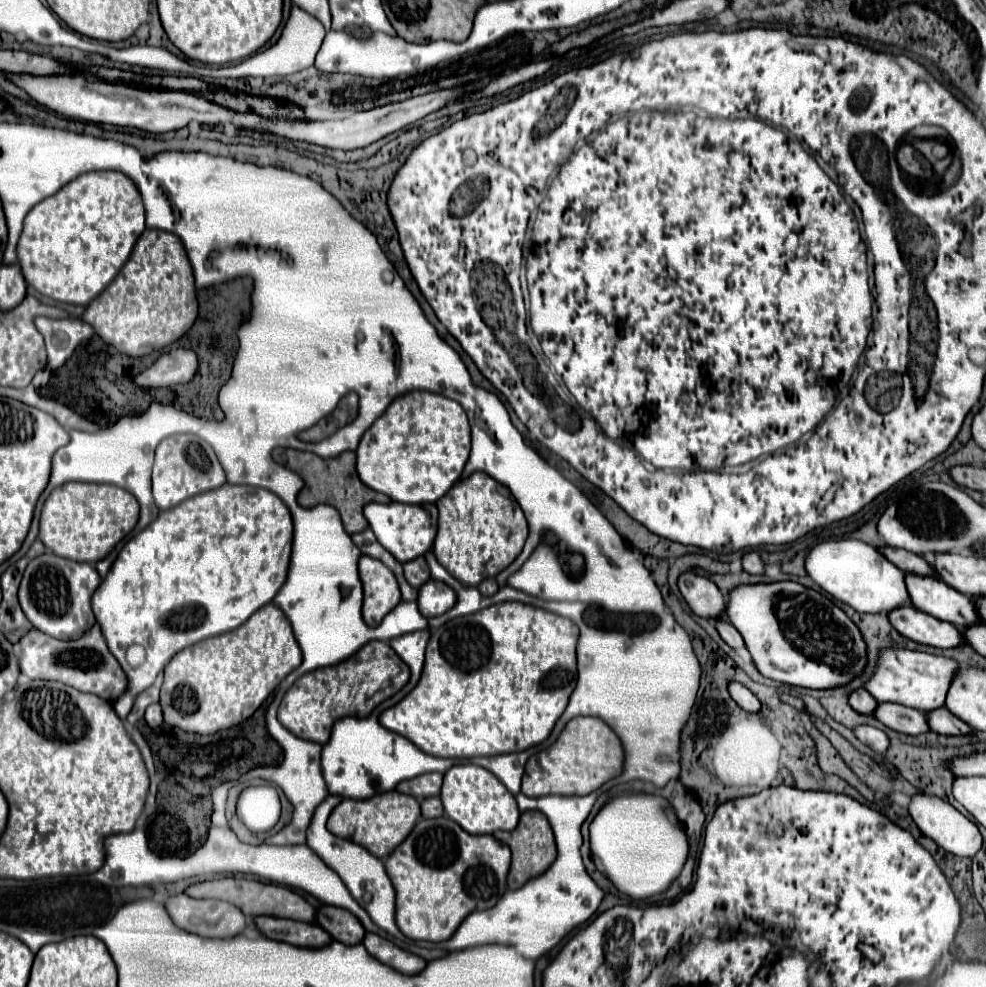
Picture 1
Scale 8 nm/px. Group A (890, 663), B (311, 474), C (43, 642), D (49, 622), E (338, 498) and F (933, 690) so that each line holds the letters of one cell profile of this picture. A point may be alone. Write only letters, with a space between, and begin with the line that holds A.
A F
B E
C
D

